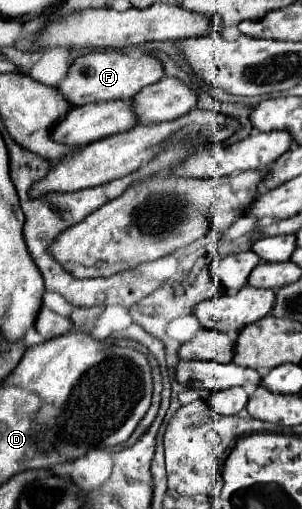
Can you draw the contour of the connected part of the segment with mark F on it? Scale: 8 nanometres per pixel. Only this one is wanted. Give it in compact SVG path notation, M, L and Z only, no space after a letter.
M91 51L73 61L73 65L67 71L67 77L57 85L57 89L73 107L79 107L79 105L99 103L99 101L117 101L117 99L131 101L145 85L157 83L161 77L163 77L163 67L151 55L133 59L119 51L105 51L105 53Z

